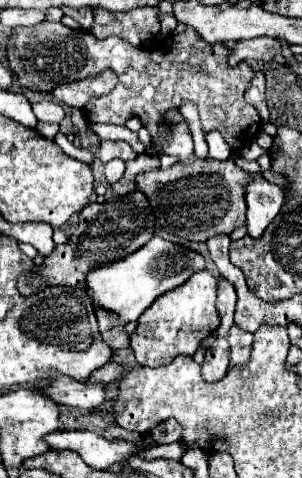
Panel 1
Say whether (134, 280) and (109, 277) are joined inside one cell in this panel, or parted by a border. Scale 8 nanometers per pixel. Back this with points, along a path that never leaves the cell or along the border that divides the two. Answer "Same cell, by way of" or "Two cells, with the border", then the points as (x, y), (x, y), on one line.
Same cell, by way of (121, 279)

